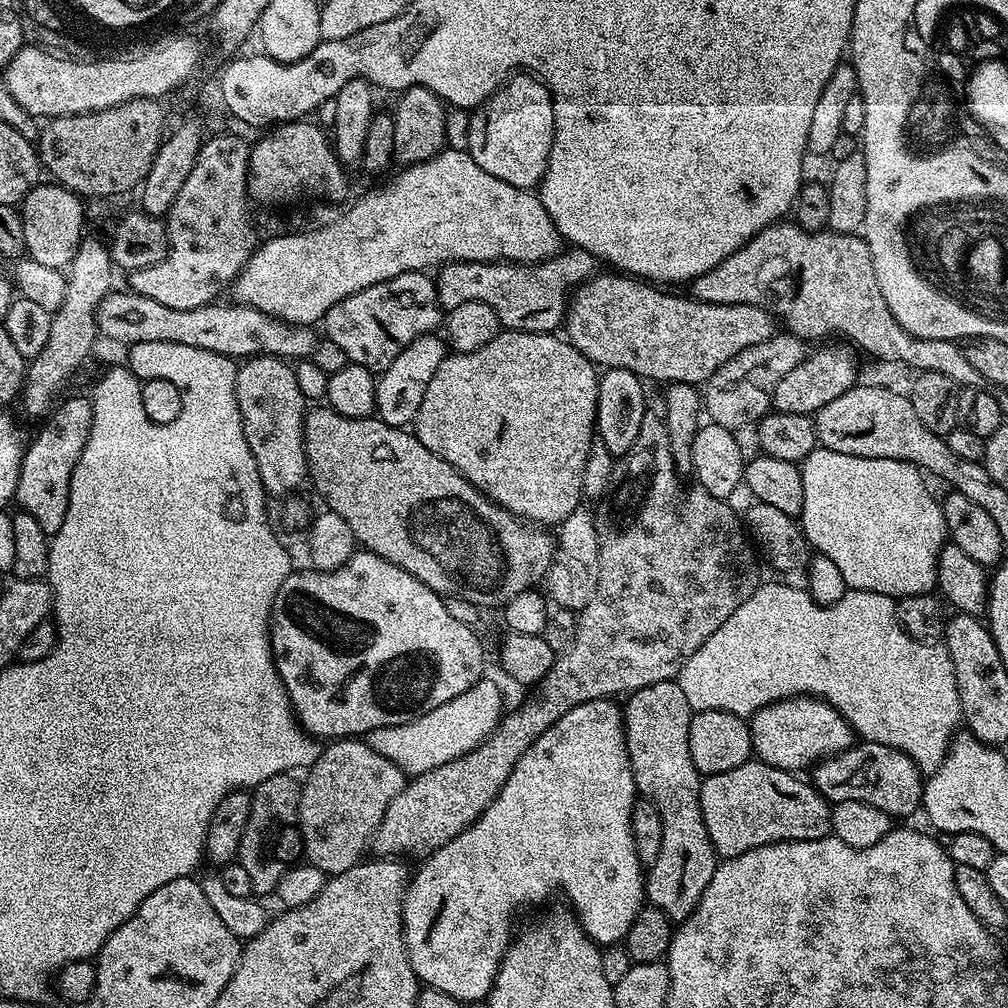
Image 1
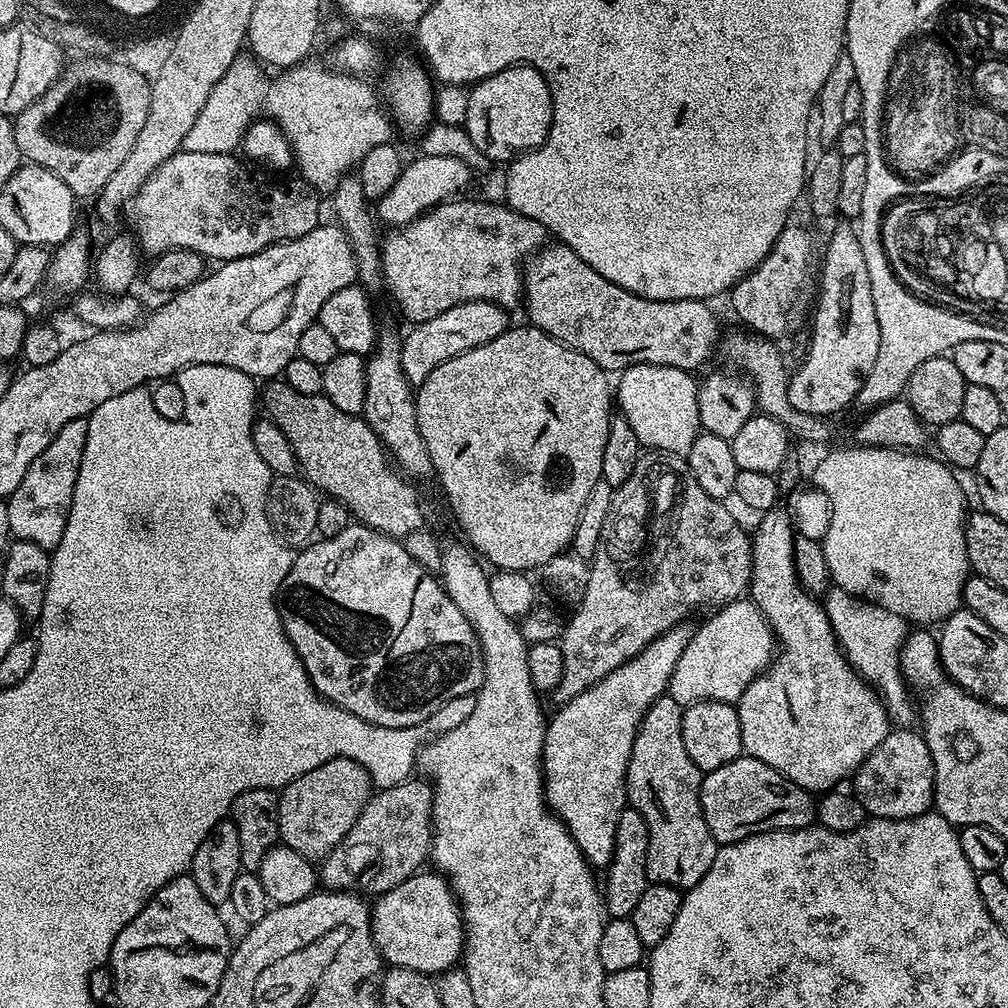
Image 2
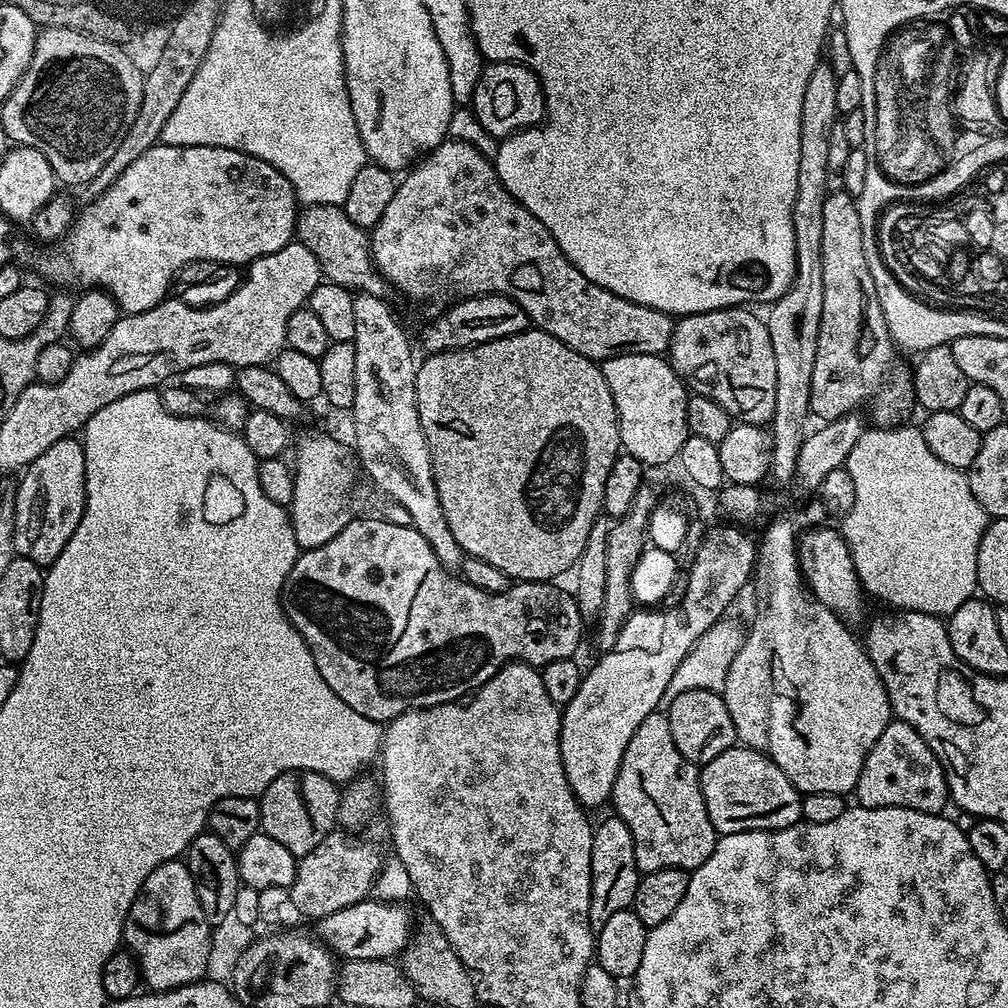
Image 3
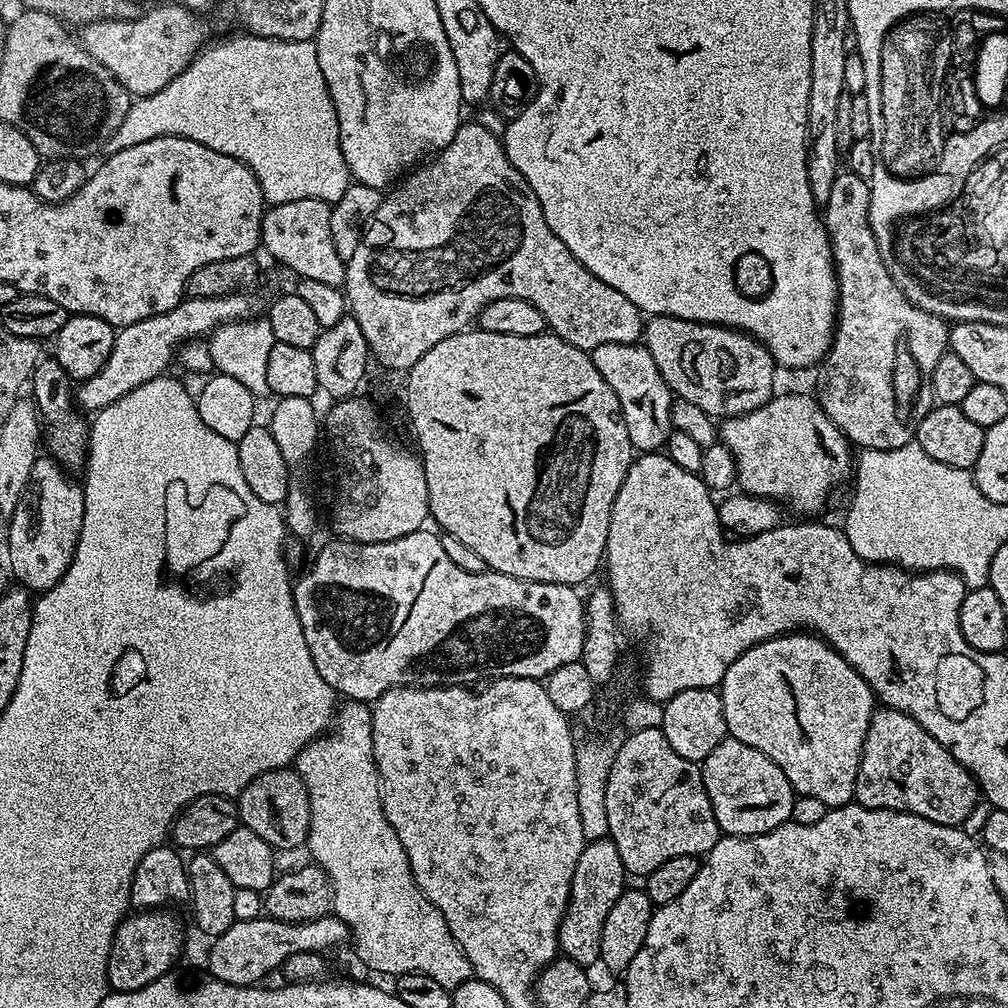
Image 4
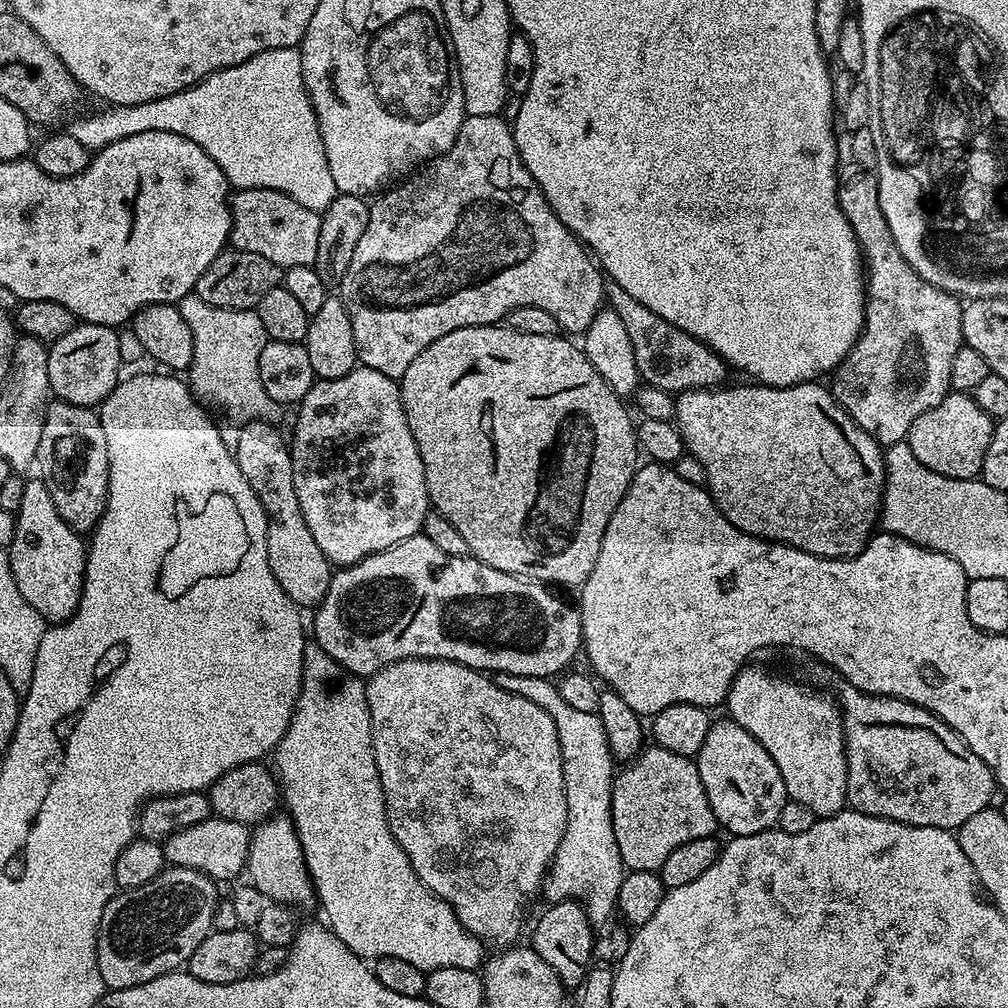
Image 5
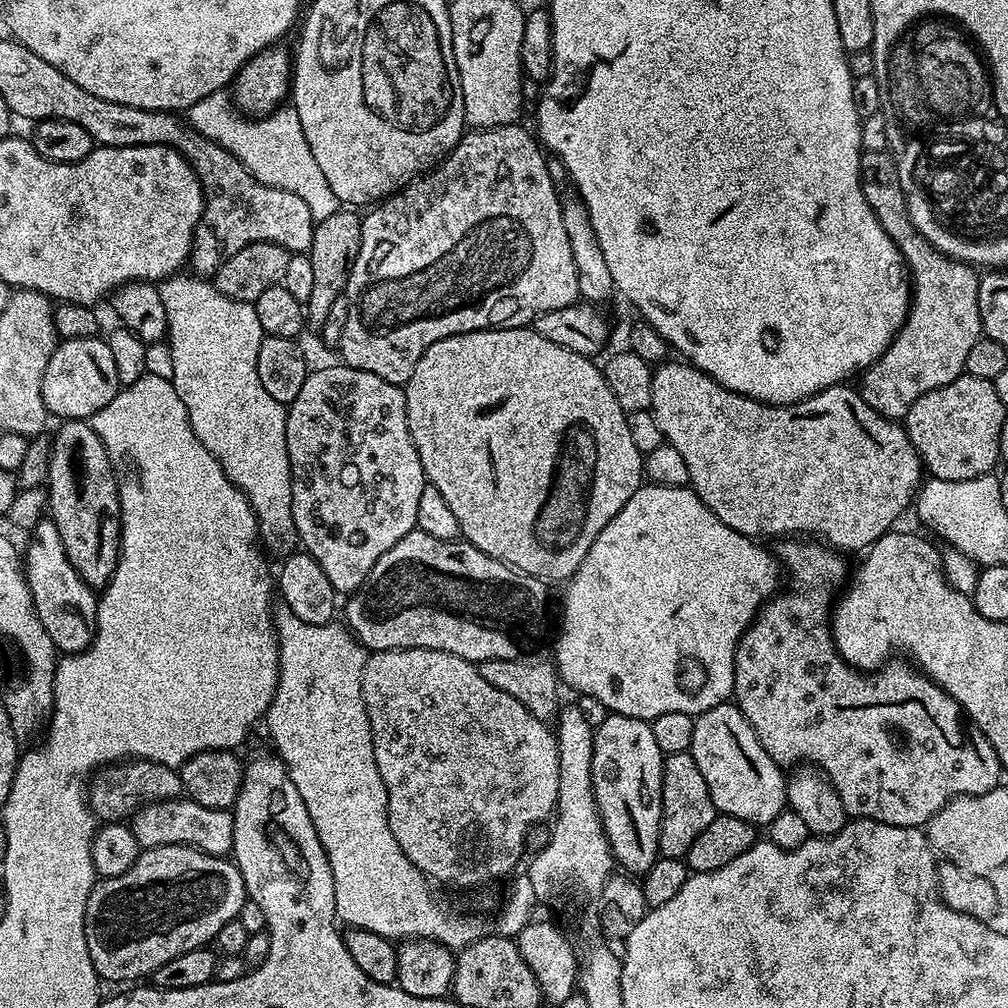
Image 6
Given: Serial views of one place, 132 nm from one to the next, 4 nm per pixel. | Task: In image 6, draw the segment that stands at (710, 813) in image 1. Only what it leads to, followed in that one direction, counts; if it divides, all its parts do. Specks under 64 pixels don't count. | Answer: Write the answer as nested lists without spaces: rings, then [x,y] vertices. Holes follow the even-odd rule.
[[[725,702],[719,704],[710,710],[701,712],[700,715],[696,717],[696,721],[694,722],[694,742],[692,743],[690,751],[692,754],[692,760],[698,762],[698,771],[701,772],[702,779],[706,781],[706,790],[710,794],[712,805],[716,807],[717,813],[726,816],[733,816],[734,818],[742,818],[746,823],[753,826],[767,826],[774,822],[774,818],[778,818],[780,812],[785,811],[788,803],[788,790],[786,787],[785,773],[780,773],[783,772],[781,765],[776,764],[774,758],[770,758],[770,754],[766,754],[766,750],[762,750],[762,742],[758,742],[758,734],[754,734],[750,722],[746,722],[746,718],[740,713],[740,710],[736,707],[735,703]]]

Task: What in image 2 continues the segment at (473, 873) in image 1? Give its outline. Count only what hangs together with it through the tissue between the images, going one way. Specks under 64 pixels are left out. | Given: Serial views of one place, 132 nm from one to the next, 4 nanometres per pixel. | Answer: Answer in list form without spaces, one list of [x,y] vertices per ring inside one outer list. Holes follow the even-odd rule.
[[[682,623],[666,630],[634,658],[622,662],[618,670],[606,674],[606,678],[590,686],[590,690],[578,694],[567,704],[559,705],[555,709],[556,717],[547,721],[544,730],[544,798],[557,818],[567,826],[568,833],[593,869],[607,869],[612,861],[618,818],[626,807],[630,750],[634,746],[634,738],[642,718],[653,702],[668,691],[670,674],[674,674],[674,666],[678,666],[678,658],[682,658],[682,650],[686,650],[693,634],[693,629],[688,627],[687,623]],[[421,870],[390,891],[379,893],[375,900],[370,908],[372,937],[381,957],[391,967],[439,974],[461,963],[464,918],[448,881],[439,872]]]

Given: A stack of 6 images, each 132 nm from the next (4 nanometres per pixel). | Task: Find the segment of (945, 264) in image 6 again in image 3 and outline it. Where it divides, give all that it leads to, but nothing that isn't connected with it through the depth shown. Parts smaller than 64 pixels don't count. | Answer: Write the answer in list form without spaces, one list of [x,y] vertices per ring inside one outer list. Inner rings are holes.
[[[843,190],[829,191],[826,198],[826,206],[822,206],[822,322],[818,330],[818,354],[814,358],[814,382],[810,382],[810,402],[808,407],[813,417],[821,416],[821,421],[827,422],[837,420],[843,416],[855,413],[860,410],[867,400],[872,400],[872,416],[877,425],[882,428],[895,428],[903,425],[904,420],[911,414],[912,408],[916,404],[916,394],[912,389],[912,373],[906,367],[896,368],[897,349],[892,342],[892,336],[888,333],[886,318],[882,314],[882,306],[878,302],[878,294],[874,290],[874,278],[870,278],[870,270],[866,266],[866,254],[862,252],[862,230],[860,229],[860,219],[858,218],[858,206],[856,197]]]

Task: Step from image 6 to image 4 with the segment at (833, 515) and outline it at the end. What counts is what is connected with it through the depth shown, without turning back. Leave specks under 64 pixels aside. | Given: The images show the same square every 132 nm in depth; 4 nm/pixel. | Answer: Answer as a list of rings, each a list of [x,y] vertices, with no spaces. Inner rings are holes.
[[[780,394],[749,413],[721,419],[718,440],[734,458],[736,484],[741,493],[764,496],[781,506],[788,503],[800,515],[797,517],[812,518],[827,506],[832,491],[853,475],[854,452],[850,441],[830,422],[815,395]]]

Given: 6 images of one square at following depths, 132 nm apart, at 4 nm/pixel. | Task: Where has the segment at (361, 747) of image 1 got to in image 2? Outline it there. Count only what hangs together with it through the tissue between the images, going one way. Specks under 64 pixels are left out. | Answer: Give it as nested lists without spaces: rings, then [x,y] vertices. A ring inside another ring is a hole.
[[[334,758],[279,789],[276,802],[276,821],[283,847],[298,850],[298,854],[313,862],[325,856],[346,838],[350,826],[373,795],[372,777],[358,762],[348,758]]]

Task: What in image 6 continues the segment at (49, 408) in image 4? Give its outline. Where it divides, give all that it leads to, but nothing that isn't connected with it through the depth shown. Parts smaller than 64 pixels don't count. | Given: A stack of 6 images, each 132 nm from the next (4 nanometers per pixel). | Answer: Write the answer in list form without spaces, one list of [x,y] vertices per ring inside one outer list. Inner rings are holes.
[[[66,420],[59,426],[56,437],[52,436],[50,440],[46,508],[58,526],[58,534],[62,534],[62,546],[66,546],[70,566],[74,566],[94,590],[102,590],[110,582],[120,557],[120,484],[112,469],[114,460],[88,420]]]

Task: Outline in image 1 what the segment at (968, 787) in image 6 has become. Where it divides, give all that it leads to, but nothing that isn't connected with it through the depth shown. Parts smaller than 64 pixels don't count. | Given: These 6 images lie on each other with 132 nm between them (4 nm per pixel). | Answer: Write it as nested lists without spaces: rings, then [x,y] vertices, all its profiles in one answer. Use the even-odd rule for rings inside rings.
[[[856,742],[837,756],[829,756],[815,765],[810,772],[810,783],[832,804],[841,804],[847,800],[870,802],[870,806],[886,810],[888,816],[899,818],[921,807],[926,780],[920,767],[906,754],[890,746]]]

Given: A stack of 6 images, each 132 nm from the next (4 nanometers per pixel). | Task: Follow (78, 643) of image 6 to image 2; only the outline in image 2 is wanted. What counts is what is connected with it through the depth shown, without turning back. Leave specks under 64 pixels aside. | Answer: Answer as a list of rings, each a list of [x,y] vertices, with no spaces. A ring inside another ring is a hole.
[[[87,419],[66,422],[62,430],[30,462],[30,470],[26,470],[26,478],[7,497],[10,510],[10,530],[16,540],[34,542],[34,546],[42,546],[46,549],[54,549],[58,542],[62,542],[62,534],[66,530],[66,522],[70,514],[70,506],[74,498],[74,486],[78,482],[78,470],[82,466],[82,454],[86,446],[86,434],[88,433]]]

